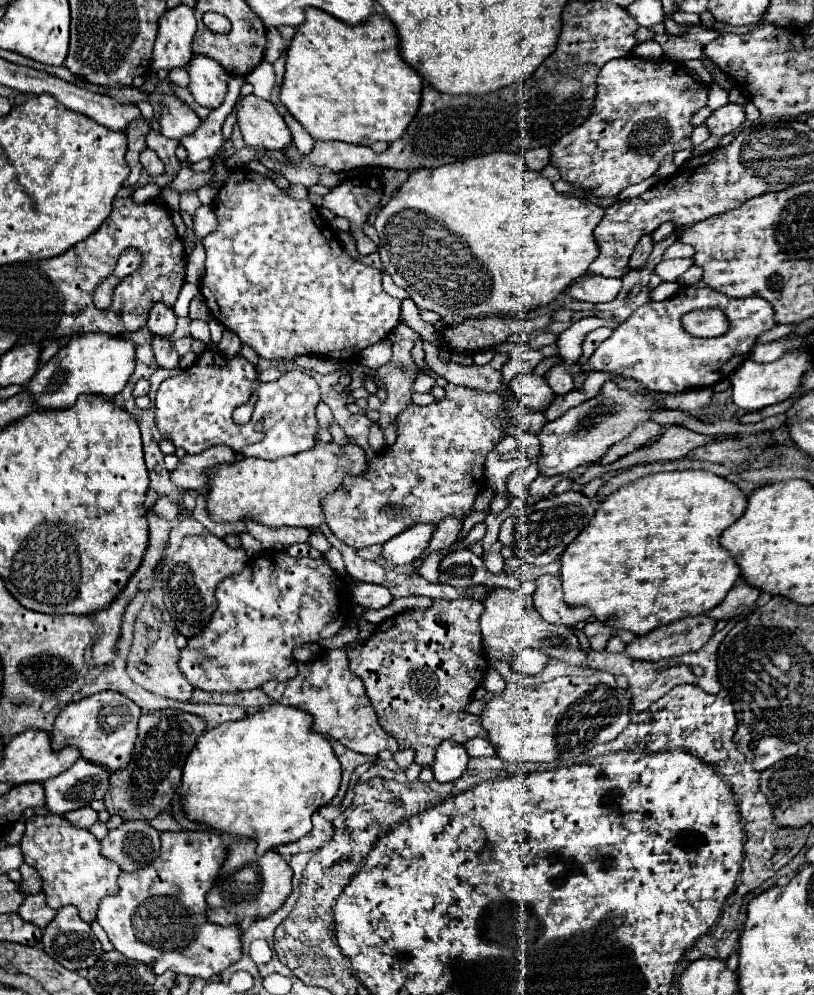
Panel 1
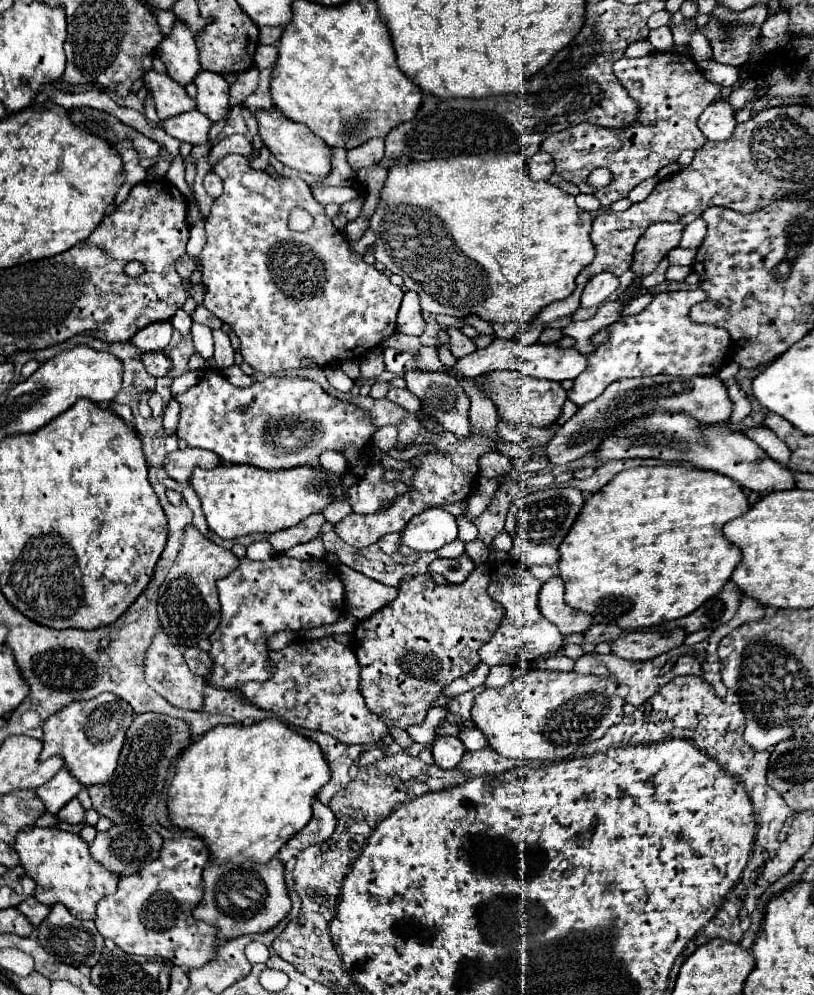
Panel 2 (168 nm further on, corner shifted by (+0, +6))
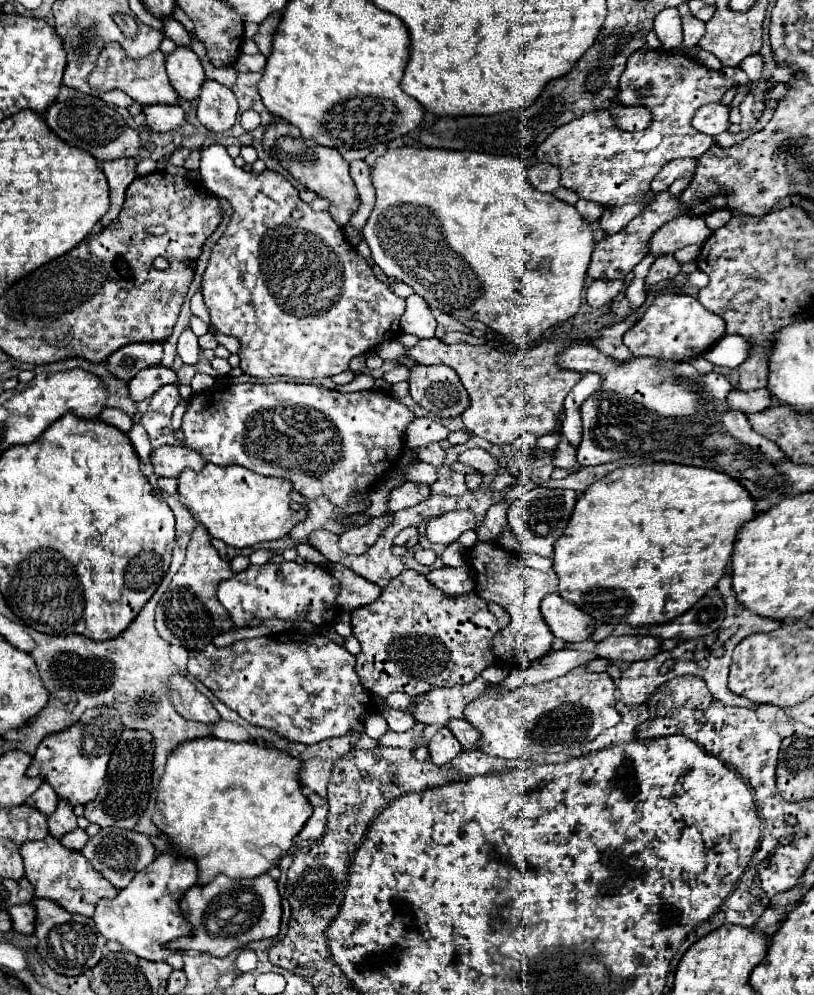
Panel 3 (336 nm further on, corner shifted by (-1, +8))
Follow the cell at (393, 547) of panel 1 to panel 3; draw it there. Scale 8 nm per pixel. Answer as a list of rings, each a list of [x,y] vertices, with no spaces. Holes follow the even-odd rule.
[[[458,510],[442,514],[428,522],[426,538],[436,544],[452,544],[466,530],[476,530],[476,518],[470,510]]]

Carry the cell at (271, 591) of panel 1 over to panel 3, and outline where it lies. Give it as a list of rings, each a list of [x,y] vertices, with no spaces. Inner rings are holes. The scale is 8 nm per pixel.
[[[280,562],[280,564],[262,564],[248,566],[248,570],[234,574],[230,580],[224,580],[218,588],[218,600],[230,612],[234,628],[244,628],[252,620],[308,620],[316,626],[328,624],[336,618],[338,606],[338,580],[318,566],[318,564],[296,564],[296,562]]]

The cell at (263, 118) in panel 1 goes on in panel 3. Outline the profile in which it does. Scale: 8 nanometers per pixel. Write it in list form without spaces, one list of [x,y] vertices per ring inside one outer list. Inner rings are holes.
[[[288,122],[270,124],[264,134],[264,150],[270,154],[270,158],[276,164],[284,164],[284,168],[292,174],[294,180],[306,186],[306,190],[312,190],[318,198],[326,198],[330,202],[330,216],[336,224],[346,226],[350,216],[358,210],[358,192],[354,188],[354,182],[348,174],[348,162],[340,156],[334,148],[318,146],[314,140],[306,140],[300,136],[298,128]]]

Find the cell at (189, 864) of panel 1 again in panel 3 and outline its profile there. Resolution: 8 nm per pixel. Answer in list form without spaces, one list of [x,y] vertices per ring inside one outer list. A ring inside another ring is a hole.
[[[170,852],[160,854],[148,868],[136,872],[132,882],[124,890],[120,890],[116,898],[102,898],[96,904],[92,920],[106,940],[120,942],[138,958],[154,962],[166,960],[174,952],[168,950],[164,944],[168,944],[174,938],[186,936],[192,930],[192,926],[184,920],[178,902],[184,896],[184,892],[194,884],[196,866],[192,860],[172,856]]]

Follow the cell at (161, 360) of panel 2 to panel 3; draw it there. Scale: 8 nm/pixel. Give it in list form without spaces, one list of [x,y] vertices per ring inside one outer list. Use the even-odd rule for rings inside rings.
[[[154,366],[154,368],[146,368],[142,372],[138,372],[138,376],[134,376],[128,382],[128,390],[130,390],[130,398],[134,402],[142,402],[146,398],[150,398],[154,392],[158,392],[158,388],[176,382],[176,374],[174,370],[168,370],[164,366]]]

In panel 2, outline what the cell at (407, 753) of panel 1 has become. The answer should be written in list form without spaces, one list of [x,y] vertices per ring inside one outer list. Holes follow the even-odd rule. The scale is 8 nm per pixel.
[[[391,728],[391,736],[393,736],[393,740],[395,740],[403,750],[407,750],[409,746],[413,746],[413,744],[415,744],[415,742],[413,742],[413,738],[409,738],[409,734],[407,734],[405,730]]]

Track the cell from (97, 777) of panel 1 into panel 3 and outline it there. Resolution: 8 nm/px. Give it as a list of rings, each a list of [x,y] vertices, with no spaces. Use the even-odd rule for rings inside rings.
[[[44,782],[44,784],[26,800],[26,804],[28,804],[28,806],[32,804],[38,812],[50,816],[50,814],[54,812],[56,804],[58,804],[58,796],[56,796],[56,792],[50,788],[50,784]]]

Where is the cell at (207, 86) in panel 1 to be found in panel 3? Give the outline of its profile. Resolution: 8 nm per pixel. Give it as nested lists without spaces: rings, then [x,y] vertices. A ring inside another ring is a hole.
[[[206,80],[196,104],[200,124],[210,132],[226,132],[236,122],[236,96],[230,88],[222,86],[220,82]]]

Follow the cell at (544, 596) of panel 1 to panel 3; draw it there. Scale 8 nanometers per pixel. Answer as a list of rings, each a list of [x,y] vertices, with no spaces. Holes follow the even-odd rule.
[[[558,594],[546,596],[542,600],[542,618],[550,632],[564,642],[584,642],[592,636],[596,620],[586,616],[580,608],[562,600]]]

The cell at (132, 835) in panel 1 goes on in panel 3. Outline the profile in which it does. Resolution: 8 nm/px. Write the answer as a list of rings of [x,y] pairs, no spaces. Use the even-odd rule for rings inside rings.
[[[102,828],[96,836],[88,840],[88,844],[80,852],[86,856],[92,868],[100,872],[118,890],[126,888],[128,882],[134,878],[134,874],[144,870],[156,858],[156,848],[152,846],[148,836],[138,834],[134,830],[122,830],[122,828]]]

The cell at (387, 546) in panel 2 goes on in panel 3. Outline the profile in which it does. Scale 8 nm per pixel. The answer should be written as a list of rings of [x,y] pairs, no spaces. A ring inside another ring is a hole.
[[[414,526],[404,528],[404,530],[394,538],[394,544],[396,544],[396,546],[404,546],[404,548],[412,548],[412,546],[416,546],[418,542],[420,542],[420,534],[418,534],[418,530],[416,530]]]

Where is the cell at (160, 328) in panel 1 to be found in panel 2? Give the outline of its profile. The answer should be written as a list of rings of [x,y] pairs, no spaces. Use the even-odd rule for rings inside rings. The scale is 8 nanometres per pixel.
[[[153,322],[153,326],[145,326],[133,336],[133,344],[143,352],[157,352],[163,350],[173,334],[171,322]]]

